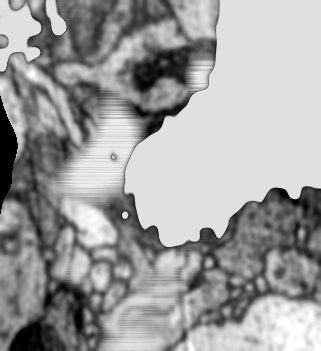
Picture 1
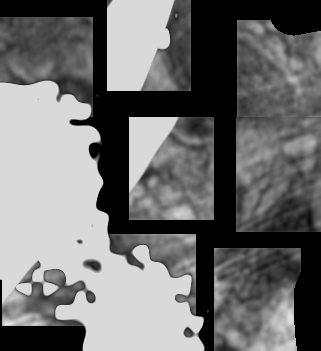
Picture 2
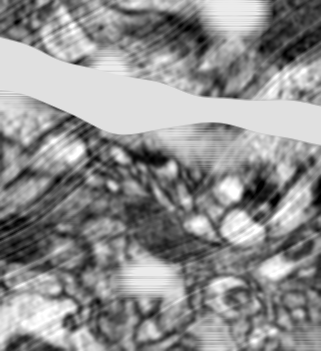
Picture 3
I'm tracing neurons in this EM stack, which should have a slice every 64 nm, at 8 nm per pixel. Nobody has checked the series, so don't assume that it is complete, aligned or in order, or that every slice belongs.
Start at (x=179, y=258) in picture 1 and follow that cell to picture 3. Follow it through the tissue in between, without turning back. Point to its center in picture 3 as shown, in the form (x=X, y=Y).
(x=171, y=302)

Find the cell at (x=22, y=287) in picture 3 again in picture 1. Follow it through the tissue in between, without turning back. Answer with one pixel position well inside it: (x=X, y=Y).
(x=286, y=272)

